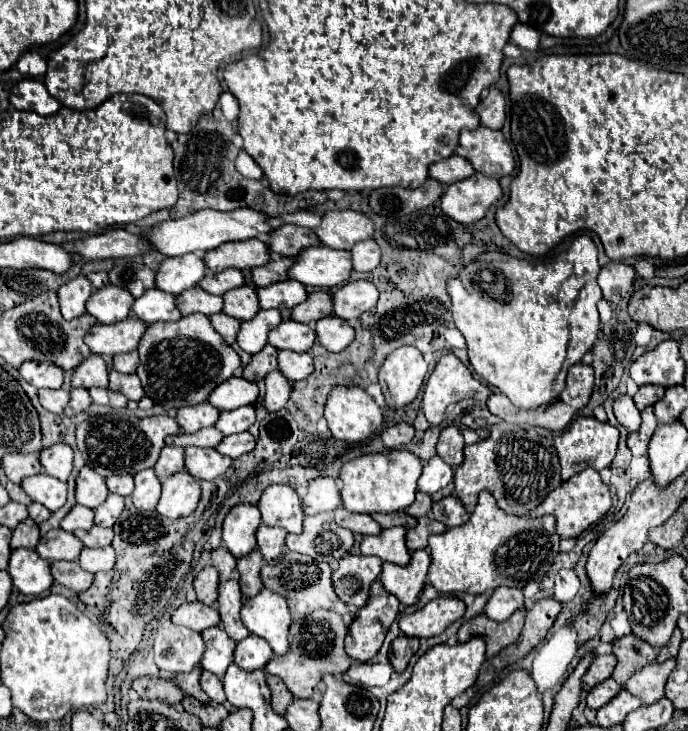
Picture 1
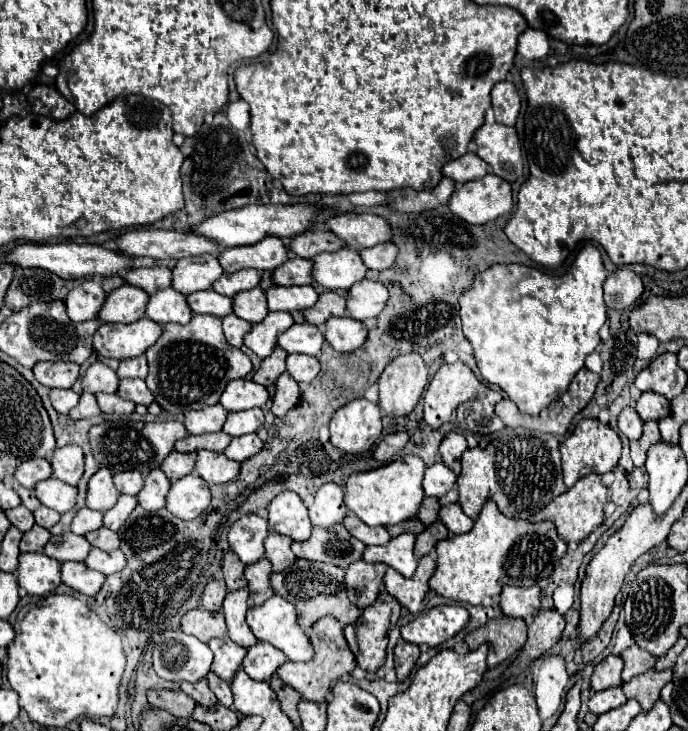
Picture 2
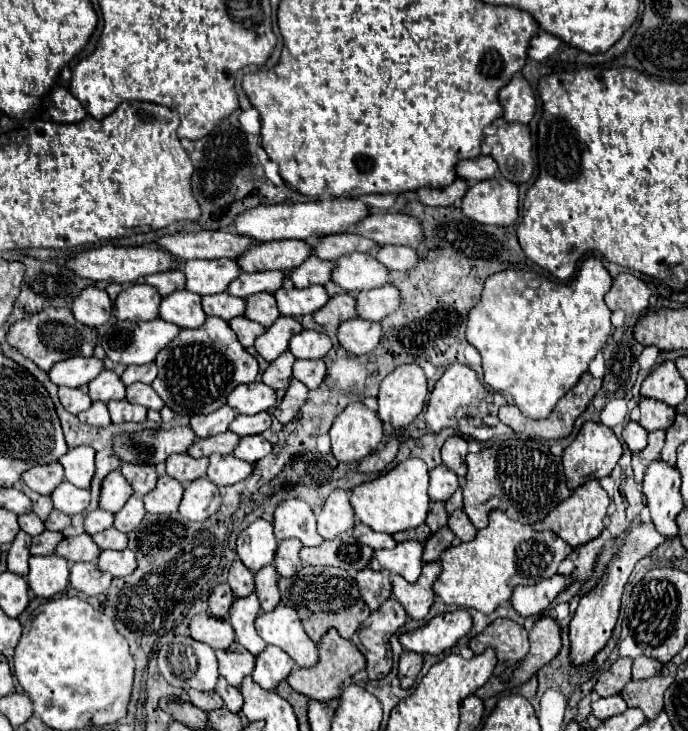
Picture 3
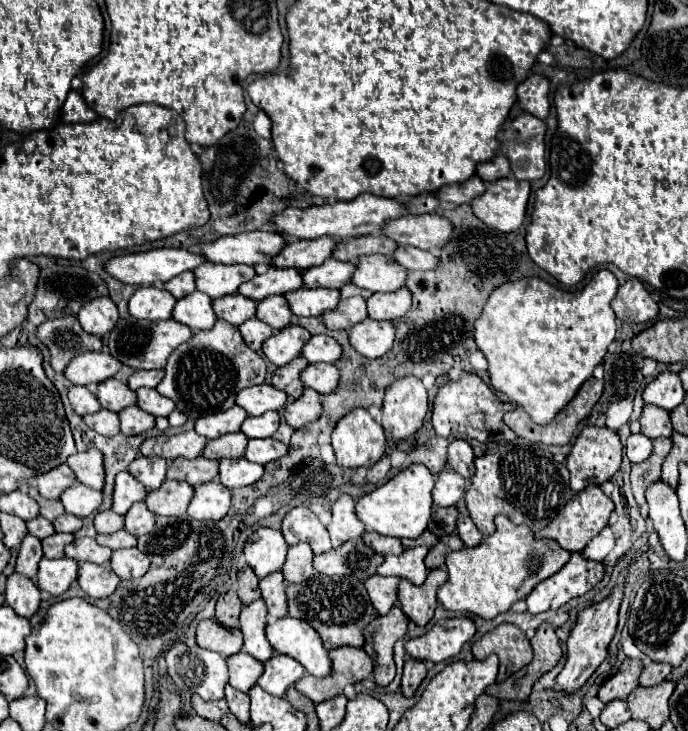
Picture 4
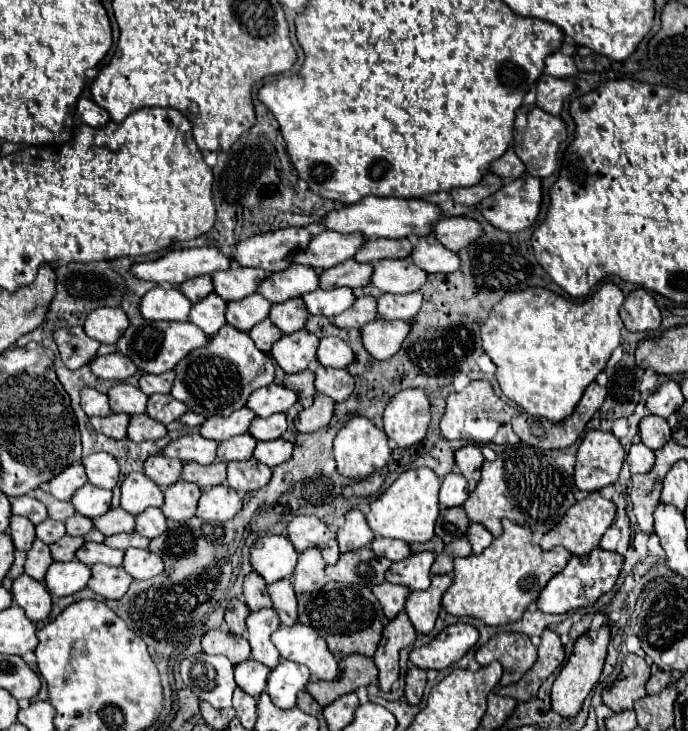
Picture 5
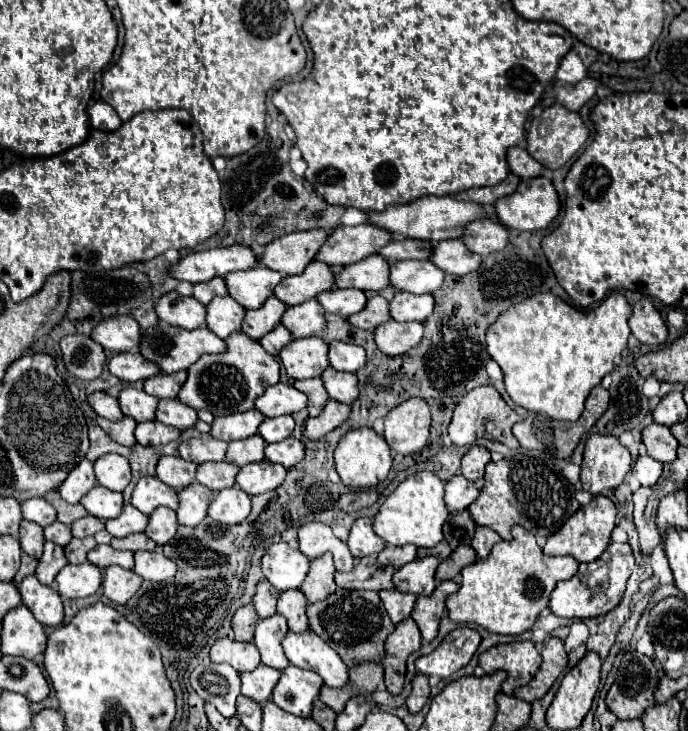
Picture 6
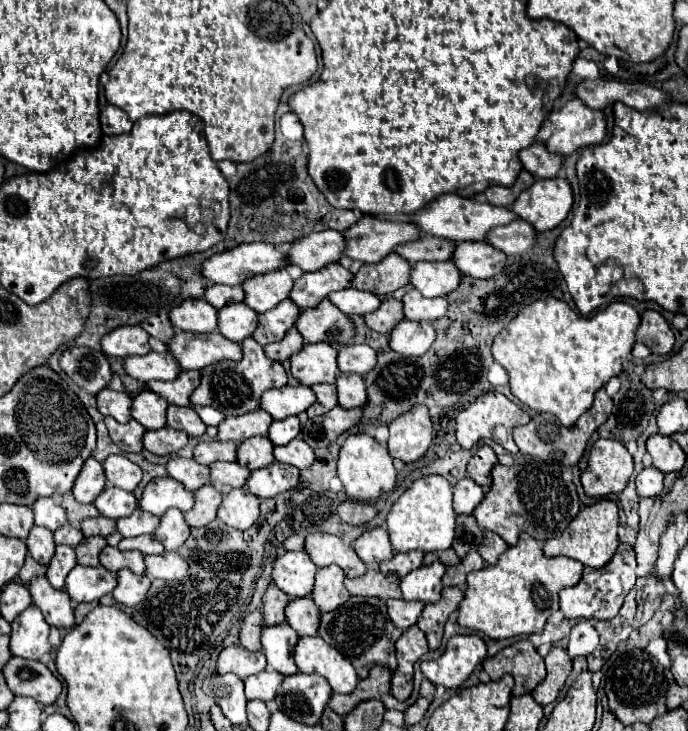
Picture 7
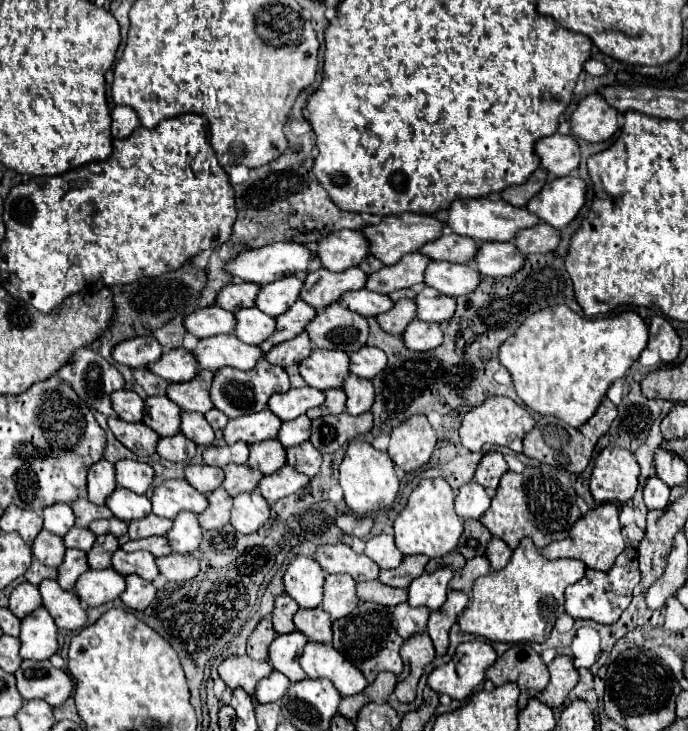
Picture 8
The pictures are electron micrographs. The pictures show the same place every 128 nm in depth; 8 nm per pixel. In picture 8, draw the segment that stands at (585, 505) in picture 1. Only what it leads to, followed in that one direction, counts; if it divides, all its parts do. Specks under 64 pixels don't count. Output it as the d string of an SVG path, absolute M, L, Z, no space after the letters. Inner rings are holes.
M602 504L588 514L584 514L570 530L566 540L552 542L548 544L542 554L548 560L558 560L558 558L576 558L582 560L588 568L592 570L608 570L612 568L616 556L626 548L624 536L622 536L622 526L618 522L618 508L614 504Z

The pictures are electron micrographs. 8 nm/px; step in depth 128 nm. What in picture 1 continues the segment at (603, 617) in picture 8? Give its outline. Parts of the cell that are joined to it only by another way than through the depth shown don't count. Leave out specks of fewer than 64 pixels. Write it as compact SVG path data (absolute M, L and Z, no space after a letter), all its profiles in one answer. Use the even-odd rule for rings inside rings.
M500 586L494 590L492 598L486 604L486 616L490 616L496 622L508 620L512 612L520 610L524 606L524 592L520 588L508 588Z

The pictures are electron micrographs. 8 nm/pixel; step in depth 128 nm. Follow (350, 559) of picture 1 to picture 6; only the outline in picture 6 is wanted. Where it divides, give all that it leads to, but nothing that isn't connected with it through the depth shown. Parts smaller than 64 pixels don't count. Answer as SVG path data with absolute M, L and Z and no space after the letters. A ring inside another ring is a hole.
M382 590L378 592L380 594L380 600L390 616L390 620L394 624L400 624L400 620L406 620L412 616L412 610L416 606L416 596L414 594L404 594L404 592L388 592L388 590Z

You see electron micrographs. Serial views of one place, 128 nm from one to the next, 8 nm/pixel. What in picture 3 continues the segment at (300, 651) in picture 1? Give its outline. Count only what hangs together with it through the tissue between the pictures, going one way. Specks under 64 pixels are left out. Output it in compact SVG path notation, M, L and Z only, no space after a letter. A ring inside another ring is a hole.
M334 628L322 638L322 642L318 644L318 652L320 652L320 660L318 660L318 664L314 668L298 668L286 680L296 692L300 692L300 694L304 694L308 698L314 698L314 700L338 698L340 692L342 692L344 680L352 678L356 672L366 668L364 654L350 640L344 640Z

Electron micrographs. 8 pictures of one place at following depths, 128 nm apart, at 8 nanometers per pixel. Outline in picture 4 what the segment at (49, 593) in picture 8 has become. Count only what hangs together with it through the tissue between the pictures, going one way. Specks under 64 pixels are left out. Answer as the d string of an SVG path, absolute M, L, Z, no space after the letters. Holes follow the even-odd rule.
M18 572L8 576L4 598L6 598L6 604L24 618L32 618L38 612L40 602L42 602L42 596L36 584L30 578L20 576Z

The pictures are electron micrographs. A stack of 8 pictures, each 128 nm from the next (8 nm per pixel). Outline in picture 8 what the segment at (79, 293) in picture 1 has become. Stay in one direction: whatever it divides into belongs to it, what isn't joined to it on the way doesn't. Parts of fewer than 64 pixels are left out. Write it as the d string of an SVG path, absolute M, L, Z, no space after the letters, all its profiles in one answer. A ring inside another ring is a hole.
M140 336L126 340L118 344L112 352L112 358L118 364L124 364L128 368L142 368L142 370L146 370L156 360L160 360L160 356L162 356L162 346L154 336Z

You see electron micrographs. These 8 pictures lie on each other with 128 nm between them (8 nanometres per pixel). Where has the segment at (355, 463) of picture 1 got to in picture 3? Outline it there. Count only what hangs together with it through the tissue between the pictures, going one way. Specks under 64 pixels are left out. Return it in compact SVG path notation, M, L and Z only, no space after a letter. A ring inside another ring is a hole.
M408 458L408 460L400 462L394 470L386 472L384 476L356 486L350 494L350 502L352 502L352 508L358 516L358 520L376 532L394 534L394 532L412 530L426 522L426 514L430 508L428 480L430 480L428 468L426 468L424 460Z

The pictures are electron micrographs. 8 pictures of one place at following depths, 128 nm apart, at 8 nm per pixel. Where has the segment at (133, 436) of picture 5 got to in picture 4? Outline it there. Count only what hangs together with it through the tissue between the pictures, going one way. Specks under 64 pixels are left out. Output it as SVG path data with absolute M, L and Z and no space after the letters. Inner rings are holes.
M138 406L124 408L118 416L120 416L122 434L126 434L126 436L136 436L136 434L148 432L148 430L152 430L156 426L156 418L152 414L148 414L148 412L144 412Z

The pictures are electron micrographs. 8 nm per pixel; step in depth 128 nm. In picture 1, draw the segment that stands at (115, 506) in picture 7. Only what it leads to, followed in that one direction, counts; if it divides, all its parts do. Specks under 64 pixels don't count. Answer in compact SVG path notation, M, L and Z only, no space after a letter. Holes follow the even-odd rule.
M44 472L36 474L36 476L30 476L22 482L22 488L26 490L26 494L38 502L38 504L44 504L48 510L56 512L60 510L64 504L66 504L66 484L56 480L54 476L48 476Z

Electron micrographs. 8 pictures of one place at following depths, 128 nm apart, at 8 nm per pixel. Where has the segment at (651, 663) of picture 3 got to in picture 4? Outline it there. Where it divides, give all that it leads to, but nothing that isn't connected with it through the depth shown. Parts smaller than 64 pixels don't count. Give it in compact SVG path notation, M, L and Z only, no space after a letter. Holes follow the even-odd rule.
M652 662L652 664L648 664L646 668L644 668L644 672L640 674L640 684L644 686L644 688L648 688L648 686L656 686L656 684L660 684L660 682L664 682L666 680L666 676L670 673L670 666L664 664L658 664L658 662Z

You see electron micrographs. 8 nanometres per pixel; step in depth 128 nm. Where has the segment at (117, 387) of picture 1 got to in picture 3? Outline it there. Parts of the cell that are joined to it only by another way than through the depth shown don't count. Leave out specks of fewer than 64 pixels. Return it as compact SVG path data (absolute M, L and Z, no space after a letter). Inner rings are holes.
M136 382L136 384L130 384L126 388L126 400L132 402L132 404L140 404L140 406L146 406L150 410L162 410L164 408L164 402L160 400L160 396L156 396L154 388L148 386L148 384L142 384L142 382Z

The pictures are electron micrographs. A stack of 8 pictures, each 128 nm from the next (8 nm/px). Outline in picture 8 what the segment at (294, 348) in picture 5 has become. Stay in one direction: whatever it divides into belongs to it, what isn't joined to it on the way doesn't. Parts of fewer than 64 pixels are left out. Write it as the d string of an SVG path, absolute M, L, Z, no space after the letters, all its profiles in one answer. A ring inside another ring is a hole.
M314 350L300 362L300 374L308 386L318 390L342 388L348 372L348 354L340 350Z

